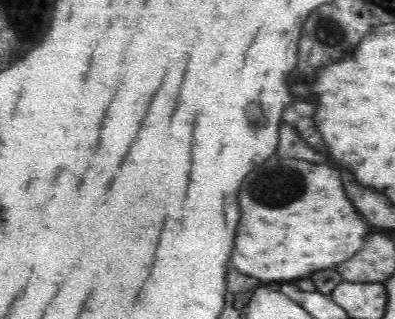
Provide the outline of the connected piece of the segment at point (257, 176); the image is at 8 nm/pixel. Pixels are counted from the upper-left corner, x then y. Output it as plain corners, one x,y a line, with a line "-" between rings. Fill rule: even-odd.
272,156
270,162
256,168
256,172
248,174
248,180
244,180
240,188
240,208
242,220
236,230
232,266
262,280
292,280
346,262
360,252
364,236
370,234
370,226
346,198
340,174
330,166
316,166
306,160

